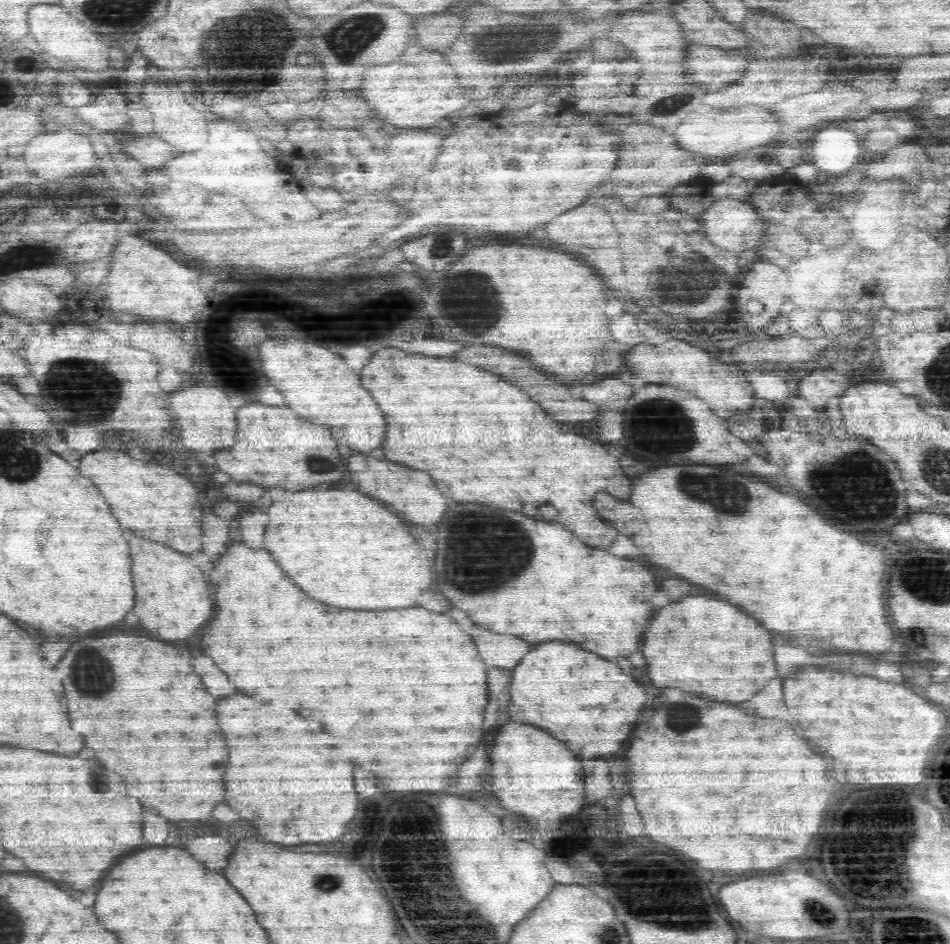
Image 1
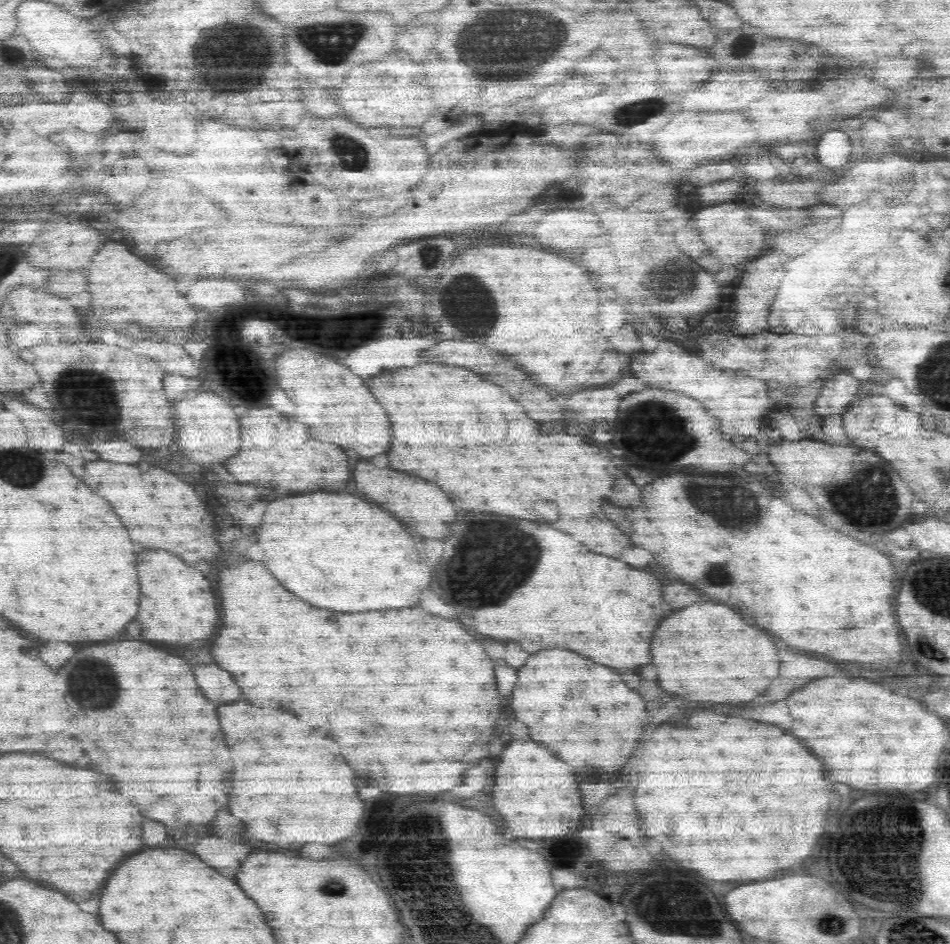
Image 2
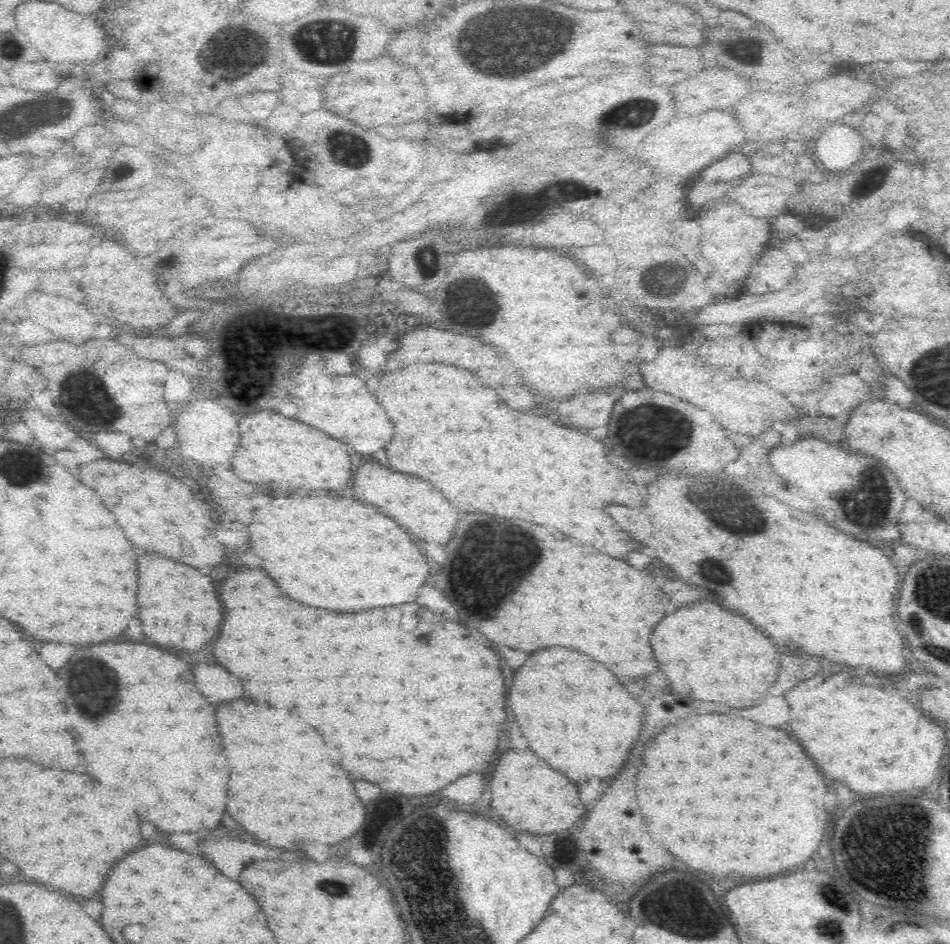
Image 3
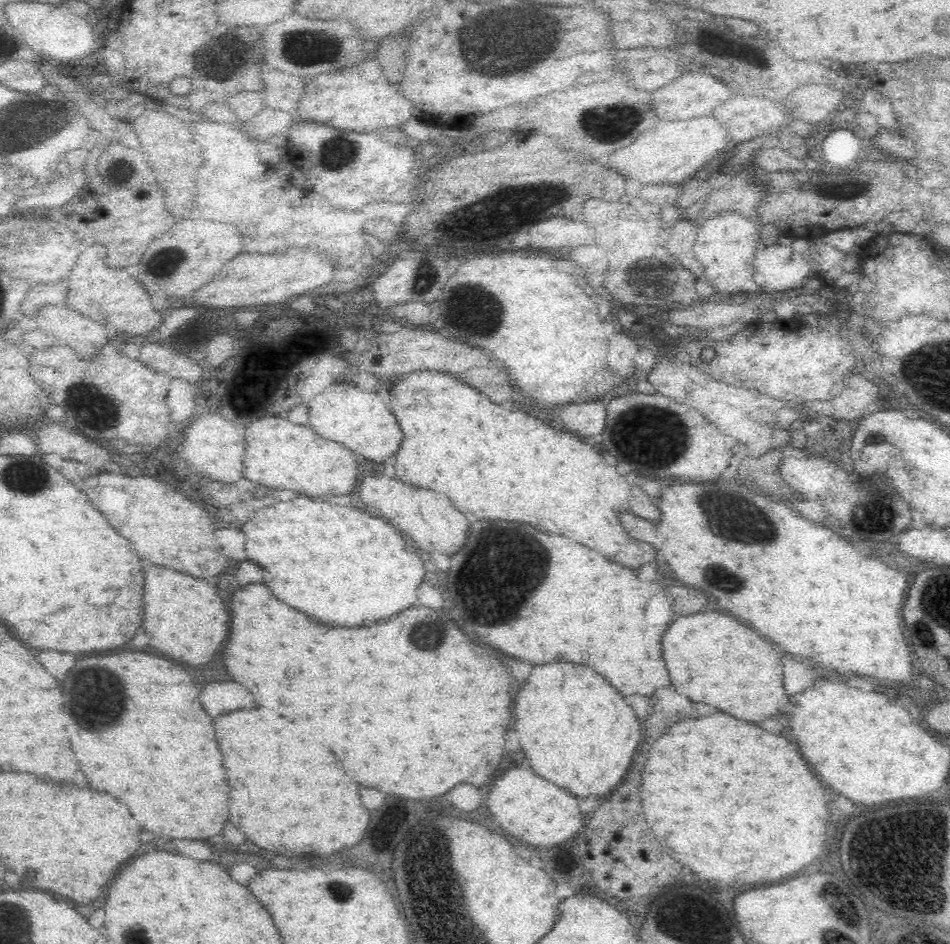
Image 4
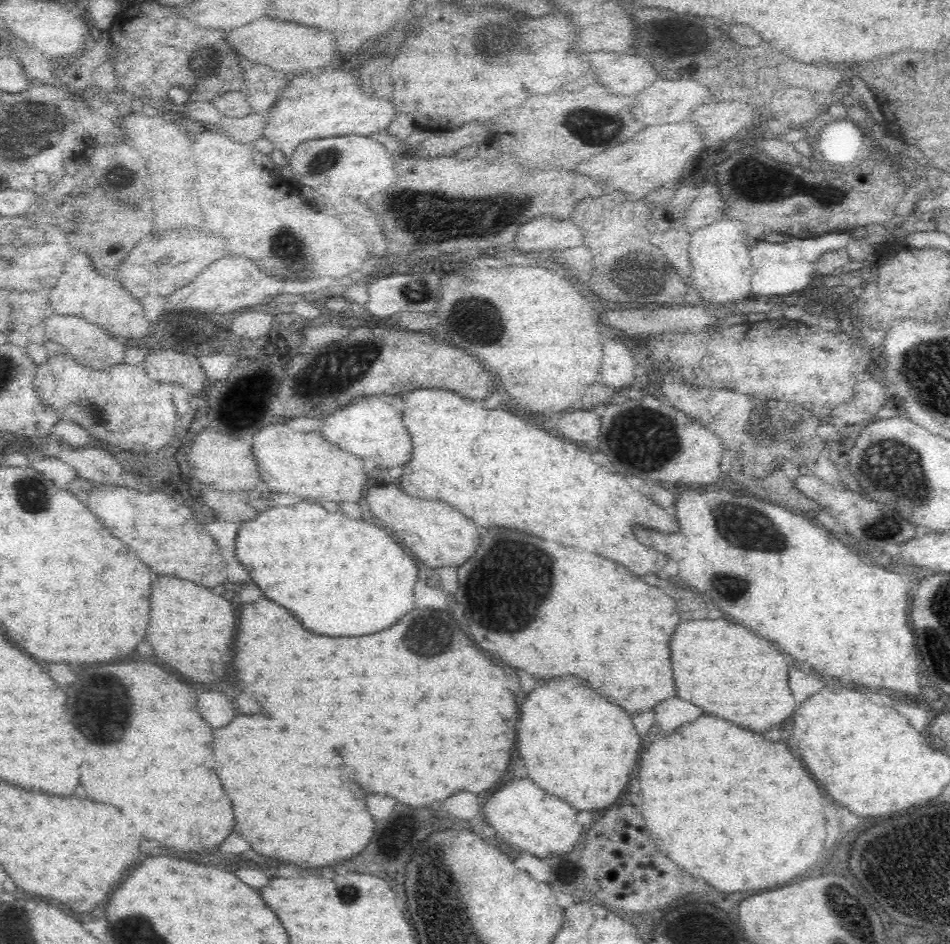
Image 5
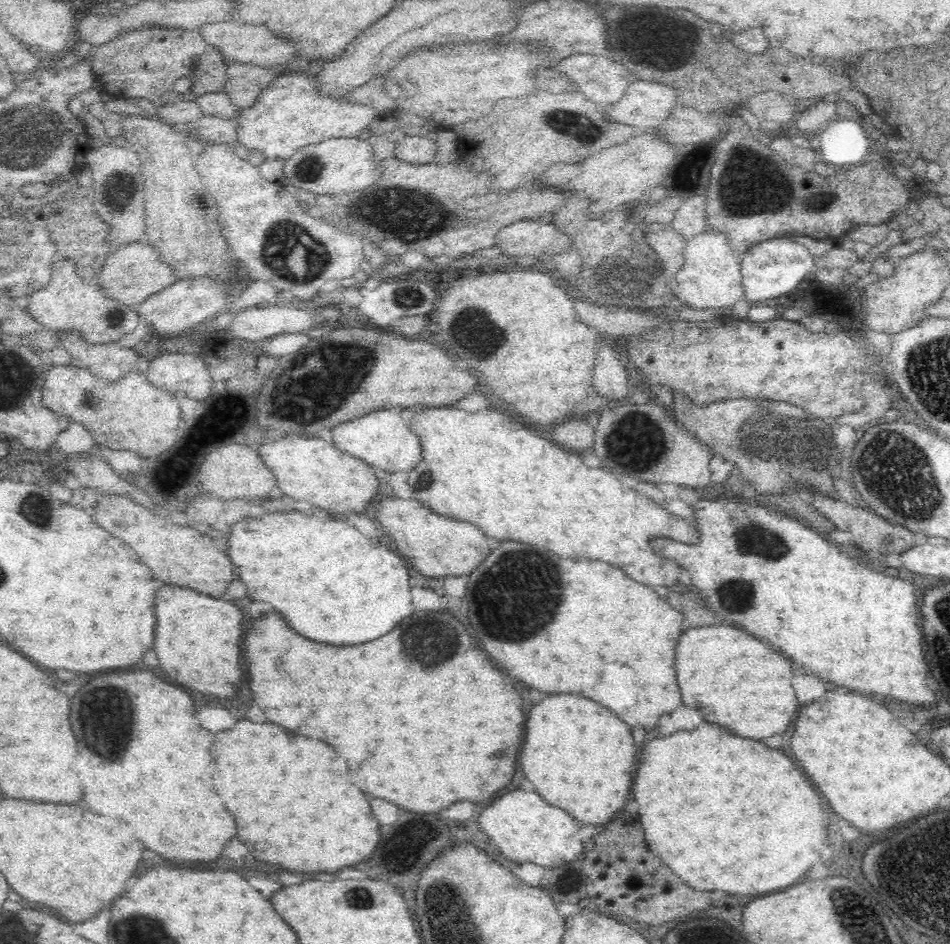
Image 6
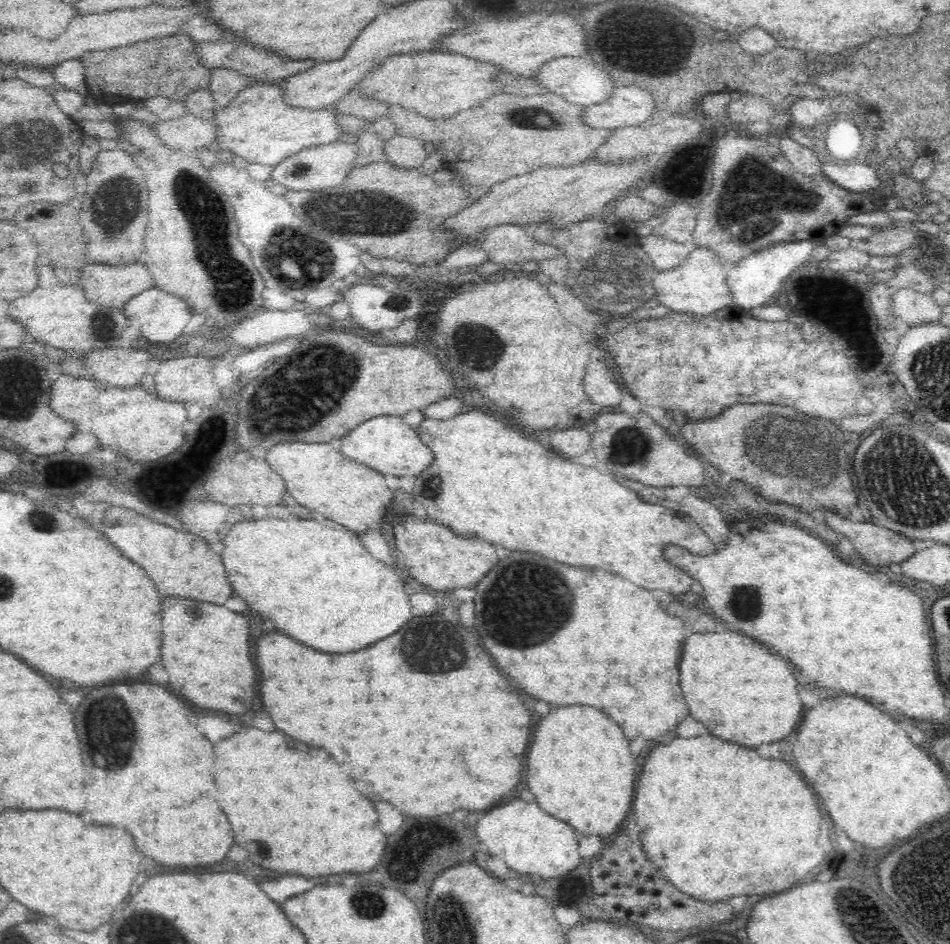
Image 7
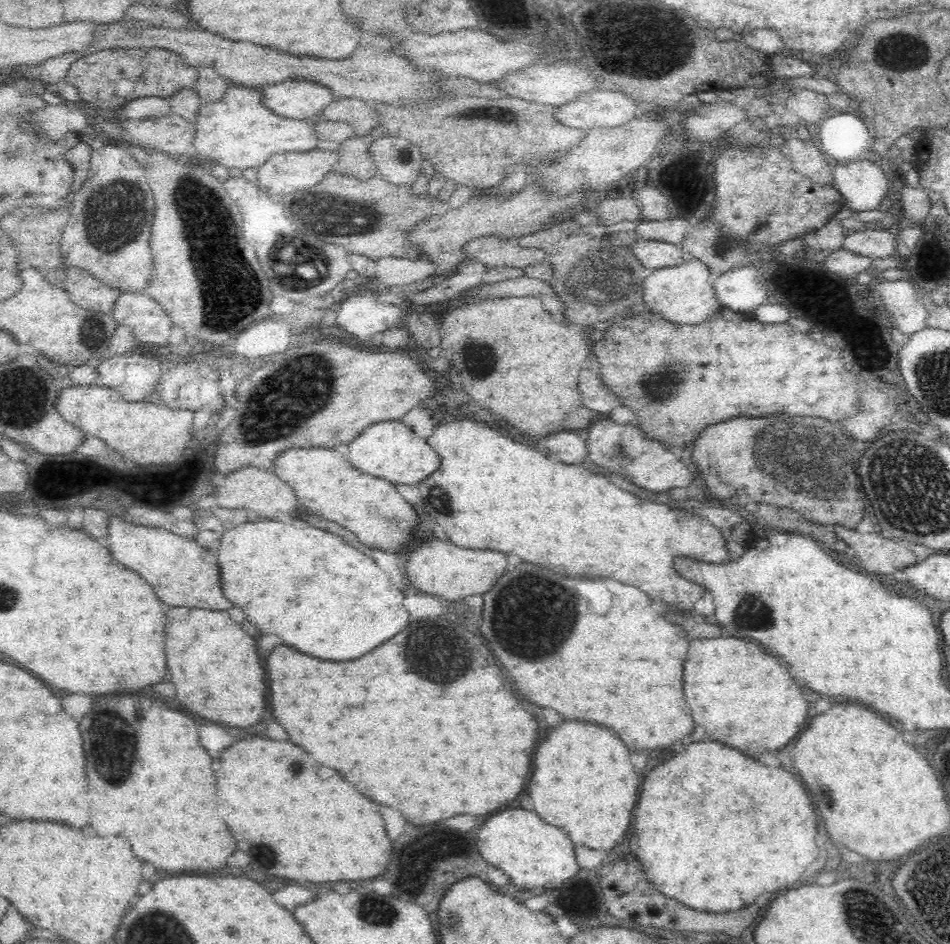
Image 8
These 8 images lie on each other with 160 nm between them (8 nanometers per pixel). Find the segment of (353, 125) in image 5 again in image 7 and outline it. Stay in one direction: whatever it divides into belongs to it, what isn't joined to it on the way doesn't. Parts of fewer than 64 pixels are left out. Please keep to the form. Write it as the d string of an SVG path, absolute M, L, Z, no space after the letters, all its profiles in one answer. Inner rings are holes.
M282 83L252 84L238 92L232 104L216 108L213 120L218 138L214 140L214 149L228 151L248 160L248 164L276 166L302 149L336 142L342 136L337 114L331 107L312 110L288 105Z

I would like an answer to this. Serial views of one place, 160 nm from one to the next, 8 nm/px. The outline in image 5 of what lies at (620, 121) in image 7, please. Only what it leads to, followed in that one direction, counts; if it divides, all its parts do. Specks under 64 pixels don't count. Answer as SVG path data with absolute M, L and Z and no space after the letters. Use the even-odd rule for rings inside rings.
M658 80L658 82L654 82L652 88L646 88L638 94L638 102L634 106L634 116L648 126L682 122L682 120L690 118L696 108L708 104L708 98L710 98L710 90L694 80L672 80L672 82Z

